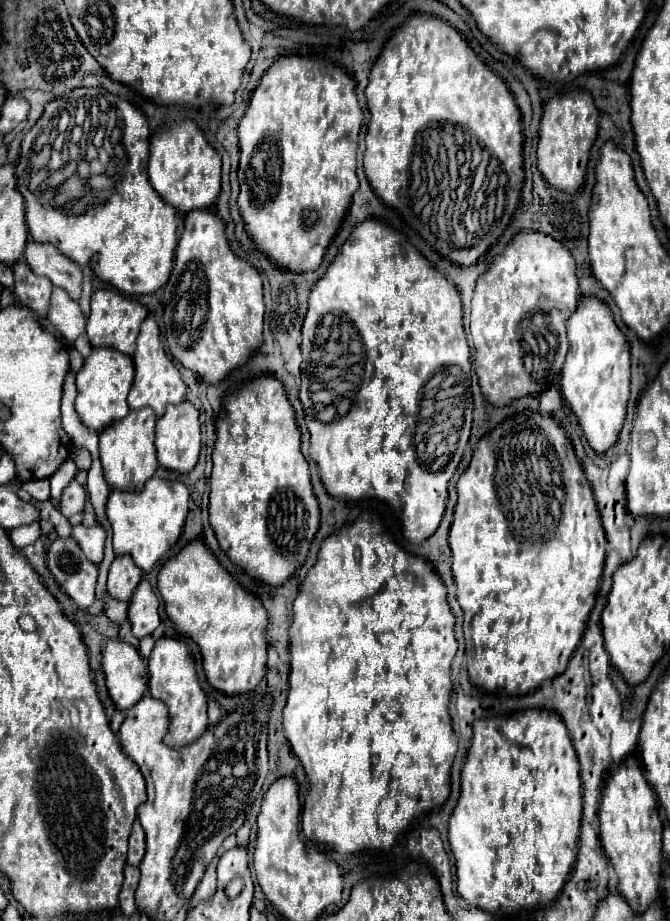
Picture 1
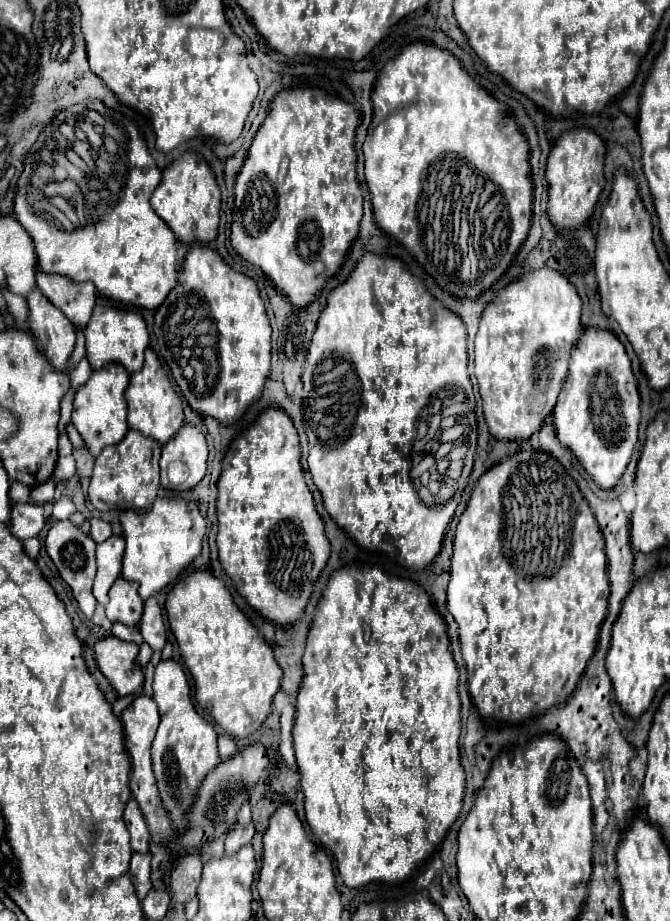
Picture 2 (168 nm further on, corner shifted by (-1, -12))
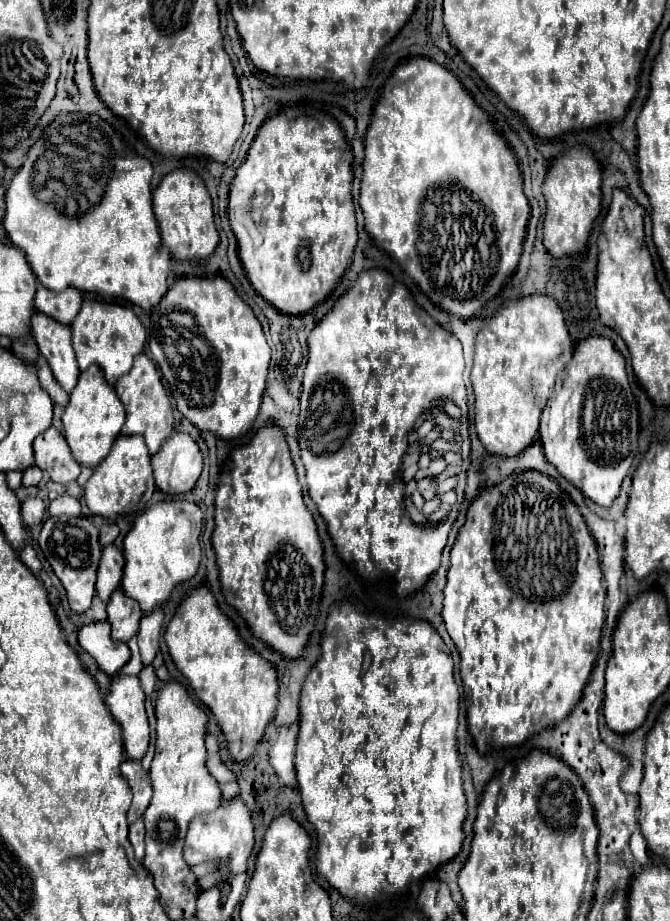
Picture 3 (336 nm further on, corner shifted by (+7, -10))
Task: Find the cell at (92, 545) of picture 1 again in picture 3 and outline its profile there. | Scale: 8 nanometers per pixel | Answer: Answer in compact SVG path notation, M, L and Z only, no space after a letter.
M108 544L102 548L100 568L98 568L98 582L96 582L96 594L106 602L110 594L120 586L124 568L124 554L114 544Z

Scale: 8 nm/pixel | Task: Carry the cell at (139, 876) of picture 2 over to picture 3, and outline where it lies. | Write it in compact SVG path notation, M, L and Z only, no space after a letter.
M142 818L136 820L136 824L130 826L130 844L134 848L134 854L136 854L136 860L142 862L144 860L144 822Z

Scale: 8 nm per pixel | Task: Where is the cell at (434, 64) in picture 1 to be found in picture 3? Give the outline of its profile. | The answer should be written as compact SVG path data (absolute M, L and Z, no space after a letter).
M416 56L410 58L394 68L390 78L386 80L380 102L374 106L372 120L368 126L368 132L364 136L364 162L362 162L362 188L360 188L360 208L364 210L366 218L366 232L372 236L372 240L384 248L388 254L392 254L400 266L406 270L408 276L416 280L416 284L430 296L434 304L438 304L442 310L462 316L462 318L472 318L478 316L480 310L486 306L490 298L498 294L502 284L510 274L514 274L520 254L522 254L522 242L526 236L526 224L530 218L530 206L528 200L522 192L522 172L518 168L516 156L510 148L510 144L504 140L502 134L496 132L492 118L476 104L474 96L460 84L460 80L440 66L436 60L426 58L426 56Z

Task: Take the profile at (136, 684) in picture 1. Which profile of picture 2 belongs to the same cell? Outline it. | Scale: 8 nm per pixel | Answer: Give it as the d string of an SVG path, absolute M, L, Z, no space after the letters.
M106 636L94 644L98 668L110 680L118 696L138 694L142 690L144 674L136 666L136 654L138 646L134 642L124 642L116 636Z

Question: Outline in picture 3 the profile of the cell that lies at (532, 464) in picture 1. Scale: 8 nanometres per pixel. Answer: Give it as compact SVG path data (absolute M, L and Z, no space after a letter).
M526 470L520 474L514 474L498 484L482 486L478 490L478 496L470 504L466 512L464 526L458 532L458 538L454 542L454 548L450 552L450 568L446 574L446 590L444 590L444 608L442 618L446 622L446 630L456 644L456 650L460 652L460 674L464 684L464 702L466 702L466 716L468 716L468 728L474 738L474 746L478 752L486 754L488 750L498 750L504 746L518 746L528 736L538 734L540 730L554 726L558 720L564 720L572 706L582 696L582 688L586 686L592 664L596 660L598 648L600 648L600 634L604 626L604 600L606 600L606 588L602 586L602 572L598 562L598 548L596 542L572 502L572 498L552 480L548 474L542 474L538 470Z

